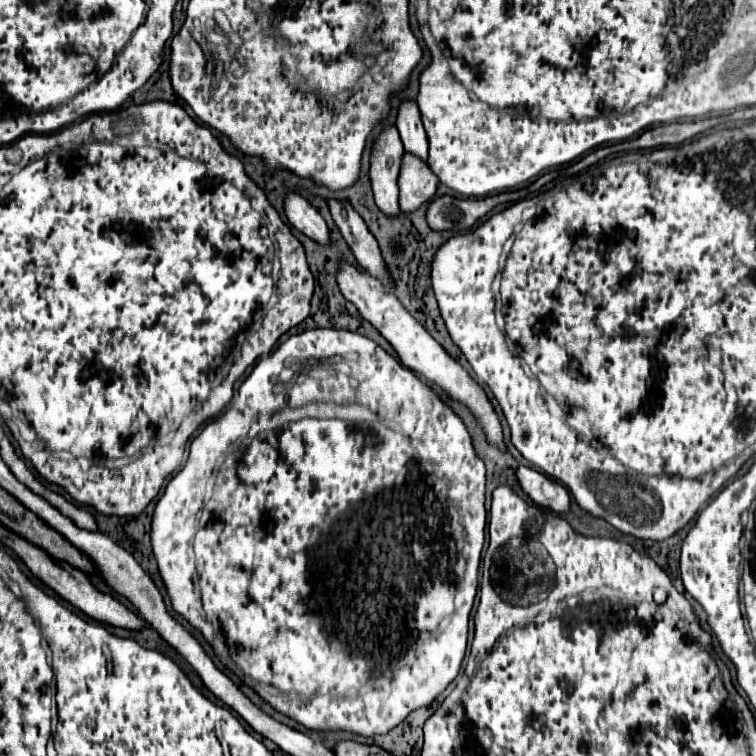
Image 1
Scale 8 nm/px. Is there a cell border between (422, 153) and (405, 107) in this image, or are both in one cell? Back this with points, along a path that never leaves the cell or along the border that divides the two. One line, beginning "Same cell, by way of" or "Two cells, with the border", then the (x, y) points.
Same cell, by way of (411, 126)

